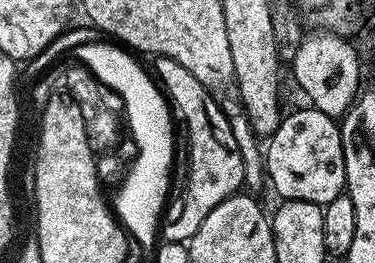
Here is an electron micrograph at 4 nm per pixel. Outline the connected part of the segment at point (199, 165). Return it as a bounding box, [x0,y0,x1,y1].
[153,57,246,243]

